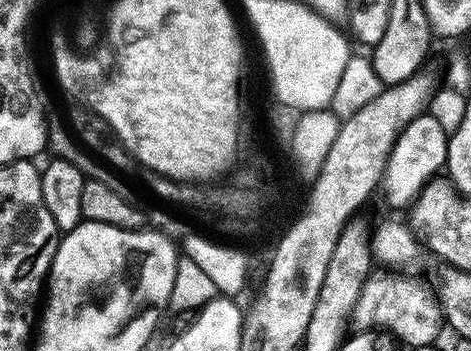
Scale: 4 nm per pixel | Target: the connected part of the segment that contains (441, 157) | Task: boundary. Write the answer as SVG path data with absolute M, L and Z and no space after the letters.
M422 113L411 120L398 137L385 165L383 187L389 190L391 206L408 208L412 204L421 188L440 172L437 170L446 166L450 142L450 136L432 113Z

